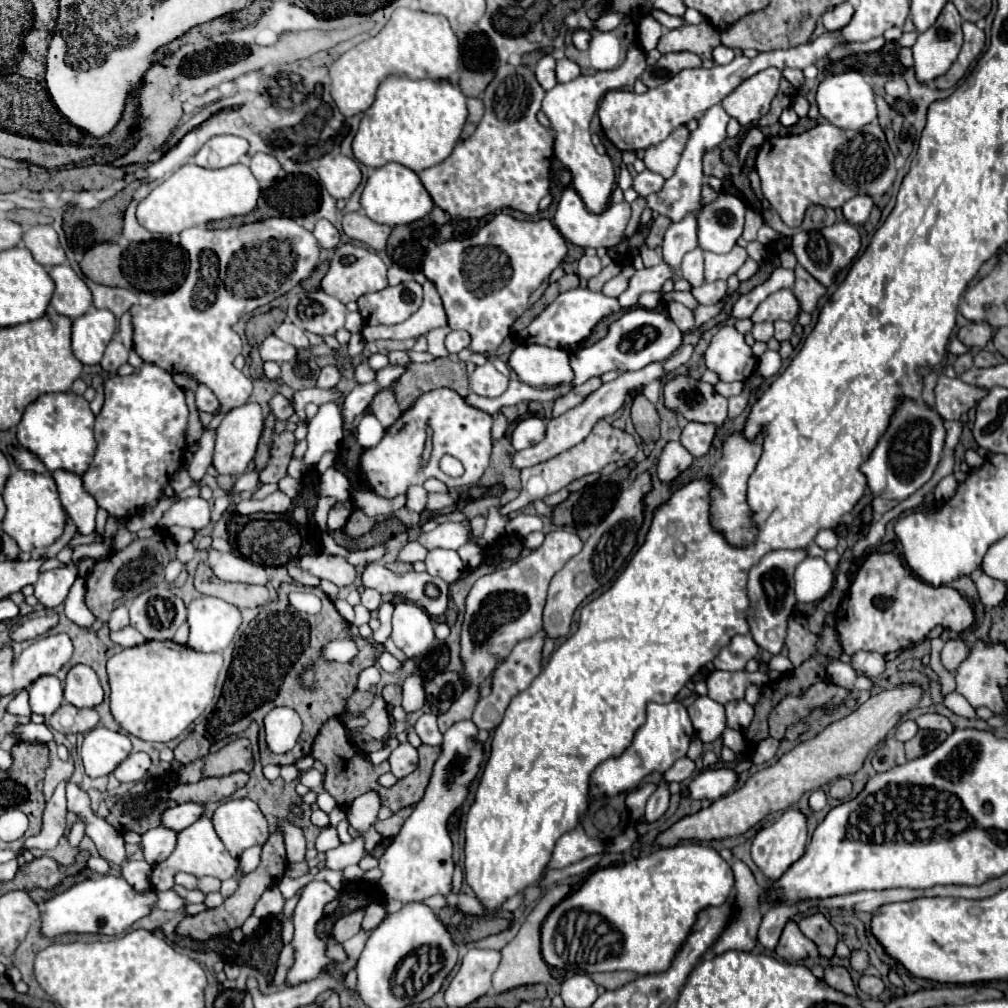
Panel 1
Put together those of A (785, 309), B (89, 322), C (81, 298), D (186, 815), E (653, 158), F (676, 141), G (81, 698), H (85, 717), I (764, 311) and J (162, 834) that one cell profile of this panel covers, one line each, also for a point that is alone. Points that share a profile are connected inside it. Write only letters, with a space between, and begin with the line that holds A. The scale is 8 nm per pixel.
A I
B
C
D
E F
G
H
J

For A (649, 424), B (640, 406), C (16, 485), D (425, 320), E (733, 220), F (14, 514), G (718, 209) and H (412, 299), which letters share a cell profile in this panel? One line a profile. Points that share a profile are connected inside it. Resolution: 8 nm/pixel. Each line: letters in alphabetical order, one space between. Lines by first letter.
A B
C F
D
E G
H

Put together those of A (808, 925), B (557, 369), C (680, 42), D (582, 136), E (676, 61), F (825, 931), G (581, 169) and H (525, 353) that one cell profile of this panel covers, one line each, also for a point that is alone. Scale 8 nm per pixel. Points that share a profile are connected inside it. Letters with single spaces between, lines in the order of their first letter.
A F
B H
C
D G
E

